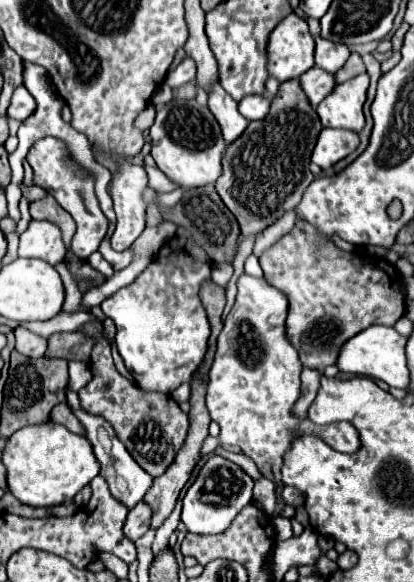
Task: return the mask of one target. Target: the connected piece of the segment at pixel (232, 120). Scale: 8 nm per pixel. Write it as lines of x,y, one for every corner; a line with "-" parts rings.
219,82
213,84
213,90
209,94
209,110
213,112
215,120
221,126
225,148
231,142
235,142
243,134
243,130
247,128
247,124
249,124
243,116
239,116
237,102
231,100
231,96
221,88

